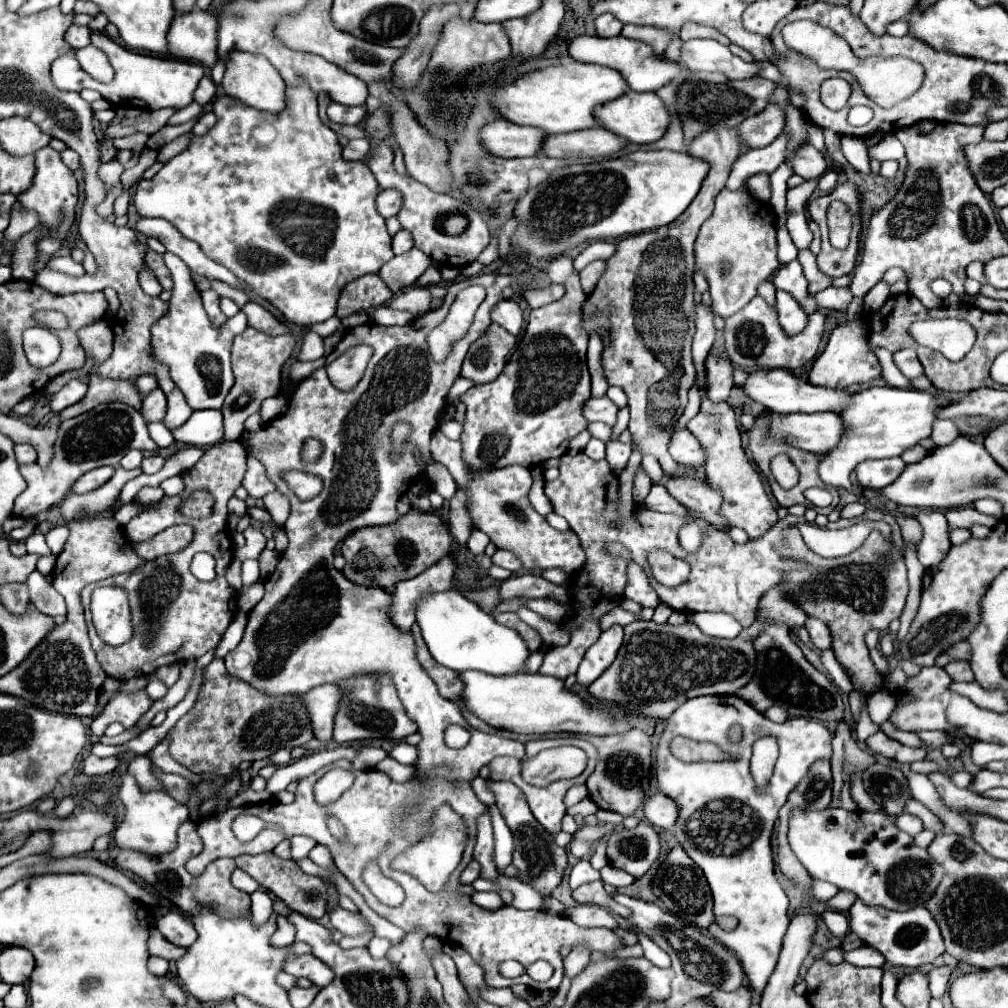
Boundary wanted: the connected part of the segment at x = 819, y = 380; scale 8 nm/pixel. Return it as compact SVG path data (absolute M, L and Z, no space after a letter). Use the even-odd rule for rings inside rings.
M860 319L850 321L846 325L838 325L830 335L830 345L826 345L824 353L814 361L808 381L818 387L830 387L830 389L844 389L852 383L866 383L872 379L878 379L882 373L880 363L874 353L868 351L866 345L866 329Z

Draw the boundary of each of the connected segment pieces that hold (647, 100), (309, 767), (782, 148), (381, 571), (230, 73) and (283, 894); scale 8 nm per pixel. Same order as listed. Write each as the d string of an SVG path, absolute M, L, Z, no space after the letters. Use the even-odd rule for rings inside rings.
M626 91L626 95L620 95L618 99L594 107L594 117L596 123L600 123L598 127L608 129L622 139L628 139L630 143L658 141L670 125L670 115L664 103L654 93L636 93L636 91Z
M336 747L336 749L324 749L324 751L318 751L318 753L304 755L298 761L292 761L288 765L278 767L278 771L268 779L266 791L284 791L288 783L292 783L300 777L306 777L306 775L318 771L324 765L334 763L338 757L346 757L346 759L352 761L354 753L356 753L354 747Z
M780 135L774 143L764 149L750 149L736 159L730 171L726 189L738 191L746 185L746 179L754 173L772 173L786 157L786 135Z
M412 505L412 509L406 515L398 517L394 523L362 527L348 535L342 543L342 555L346 559L346 567L342 573L354 583L370 583L384 589L394 587L394 583L398 581L412 579L424 573L428 567L436 565L440 559L456 551L458 547L454 543L454 537L450 535L448 525L436 513L426 513Z
M232 51L230 55L222 57L226 71L224 71L224 79L222 79L222 89L226 95L240 99L242 103L254 107L254 109L264 109L270 113L278 113L284 109L284 79L280 77L280 73L272 67L272 63L268 63L268 59L264 55L258 53L244 53L244 51Z
M258 853L258 855L236 857L236 865L248 875L252 875L264 889L280 897L292 911L304 913L304 917L312 917L312 919L320 919L326 913L326 885L322 885L320 877L302 873L294 861L284 861L274 853ZM322 889L324 889L324 897L322 897Z

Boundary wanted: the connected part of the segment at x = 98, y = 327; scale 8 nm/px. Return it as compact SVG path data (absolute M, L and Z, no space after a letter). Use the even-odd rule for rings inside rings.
M96 321L94 325L82 327L78 331L78 339L82 347L94 355L94 365L112 353L110 351L110 325L106 321Z

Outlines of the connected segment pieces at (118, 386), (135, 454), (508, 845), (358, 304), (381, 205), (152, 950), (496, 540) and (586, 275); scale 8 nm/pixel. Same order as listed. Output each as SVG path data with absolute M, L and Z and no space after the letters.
M92 375L92 383L88 385L88 393L84 395L84 399L80 403L74 403L72 407L66 407L60 413L60 417L62 417L62 421L66 421L70 417L82 415L82 413L94 409L96 405L108 403L108 401L124 401L124 403L140 409L142 397L138 395L134 383L110 381L110 379L100 379L98 375Z
M132 449L132 451L128 451L124 457L122 457L122 461L120 461L120 465L124 467L124 469L134 469L134 467L140 467L140 463L142 463L142 453L140 451L136 451L136 449Z
M496 805L490 809L490 817L492 817L492 827L494 827L494 837L496 837L496 867L502 869L512 863L512 853L514 853L512 833L508 825L504 823Z
M364 275L352 283L348 283L338 299L338 309L336 317L348 317L350 313L356 311L368 311L370 307L380 307L386 305L394 293L386 287L386 283L376 275Z
M380 191L376 199L376 211L388 219L394 217L396 211L400 209L400 193L398 191Z
M150 929L150 937L148 937L148 953L150 955L156 955L156 957L162 957L162 959L168 959L168 961L176 961L180 955L184 955L186 949L182 947L174 947L172 943L168 943L166 939L162 939L160 931L158 929Z
M440 431L432 435L430 453L434 461L442 463L450 471L458 489L466 493L468 513L474 527L484 531L496 547L514 551L522 559L526 571L560 567L568 575L572 575L584 565L584 551L580 551L580 543L576 535L572 531L556 531L530 505L528 501L528 489L532 485L530 469L522 465L510 465L510 467L486 469L486 471L470 469L462 459L462 443L446 439Z
M594 261L580 271L580 283L582 283L582 289L584 289L586 295L590 295L594 291L600 275L604 273L604 263L606 261Z

